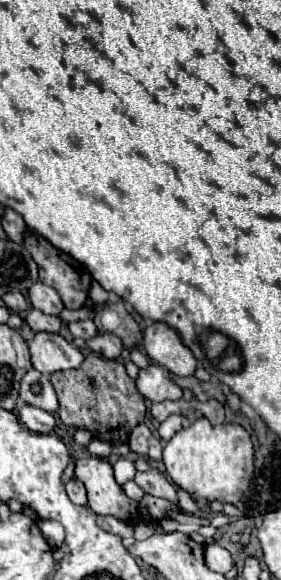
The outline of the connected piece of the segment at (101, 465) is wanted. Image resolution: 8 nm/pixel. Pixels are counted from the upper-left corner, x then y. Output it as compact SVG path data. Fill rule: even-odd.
M105 458L77 460L75 476L85 484L89 508L99 516L115 516L119 520L139 520L139 502L133 502L113 478L113 468Z

